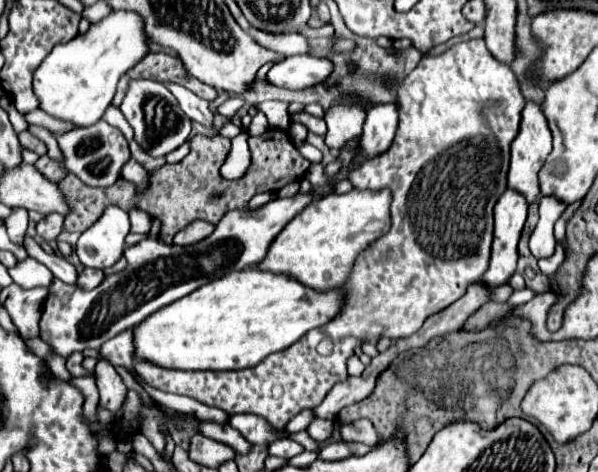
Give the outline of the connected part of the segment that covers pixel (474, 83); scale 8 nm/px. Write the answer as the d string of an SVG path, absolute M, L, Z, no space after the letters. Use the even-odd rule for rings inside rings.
M477 38L455 44L439 56L423 56L417 68L401 82L397 102L399 128L393 144L389 150L353 168L347 178L357 190L391 190L391 228L377 242L371 242L361 256L357 256L349 278L339 286L339 290L343 290L343 306L339 308L339 314L335 314L325 326L305 334L301 342L295 342L293 346L271 354L261 364L245 370L183 372L165 370L151 362L135 362L135 370L147 386L173 394L193 394L195 400L227 410L229 414L259 414L271 426L283 430L295 414L319 406L325 394L349 376L347 360L353 356L355 348L383 336L391 340L411 336L425 318L459 300L469 282L477 282L483 276L489 266L493 240L493 206L507 190L509 146L519 132L521 110L525 106L517 80L507 64L497 62L491 56L483 38ZM321 342L327 342L329 348L319 348Z

